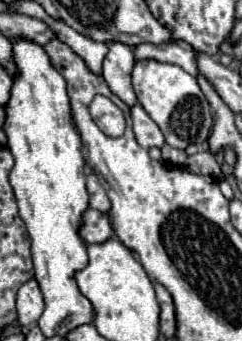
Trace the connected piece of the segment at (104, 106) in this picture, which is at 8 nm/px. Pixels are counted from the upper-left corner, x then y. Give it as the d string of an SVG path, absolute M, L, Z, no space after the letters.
M97 95L91 102L91 117L97 123L97 127L109 135L109 137L119 137L125 131L125 119L121 109L117 107L109 98Z

